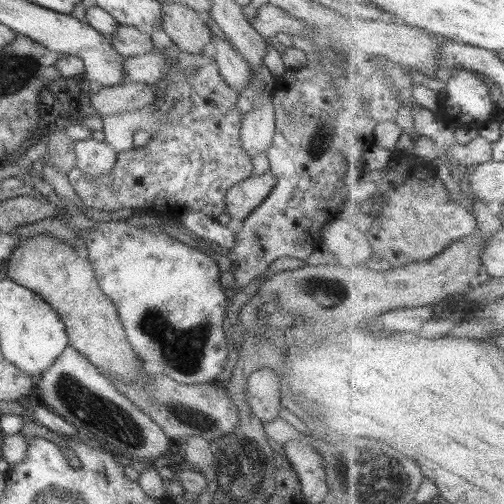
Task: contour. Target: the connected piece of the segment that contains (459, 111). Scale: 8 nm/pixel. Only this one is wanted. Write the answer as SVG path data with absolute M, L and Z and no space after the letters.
M463 69L458 71L443 86L437 86L438 90L446 92L444 101L444 114L450 114L452 122L491 122L502 115L502 111L494 98L492 98L492 86L476 71Z

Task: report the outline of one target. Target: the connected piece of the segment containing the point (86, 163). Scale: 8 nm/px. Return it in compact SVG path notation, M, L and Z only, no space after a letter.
M91 137L85 140L76 140L74 142L74 152L77 156L77 167L92 180L100 178L102 174L108 174L112 166L116 164L118 153L114 147L100 142Z

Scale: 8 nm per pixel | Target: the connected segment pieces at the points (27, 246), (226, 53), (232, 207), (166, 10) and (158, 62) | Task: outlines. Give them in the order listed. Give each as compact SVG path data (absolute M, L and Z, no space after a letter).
M48 233L26 240L19 238L19 242L21 242L19 248L15 249L10 258L6 258L8 279L38 293L50 306L54 307L58 316L64 321L69 344L77 352L84 355L90 363L94 364L103 375L114 376L122 382L132 382L132 380L138 382L142 378L140 375L142 367L140 366L144 361L132 349L122 326L118 309L112 300L106 296L106 293L100 289L89 259L80 258L70 244L65 244L66 242Z
M218 38L218 47L213 58L218 64L220 76L230 88L236 92L242 92L248 87L248 81L252 77L252 68L227 38Z
M268 170L261 175L250 177L230 187L226 193L226 212L231 218L244 220L254 209L262 205L276 184L276 177Z
M162 2L162 21L162 31L171 38L173 46L184 52L190 52L190 54L202 54L204 46L214 36L204 15L184 4L178 4L178 2Z
M152 50L138 56L124 57L126 78L123 82L138 81L152 83L168 76L172 63L162 53Z

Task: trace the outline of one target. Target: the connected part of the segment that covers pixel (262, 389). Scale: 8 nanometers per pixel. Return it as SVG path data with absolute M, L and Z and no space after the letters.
M260 368L248 375L246 402L252 414L263 424L276 420L280 412L280 382L277 372L271 368Z

